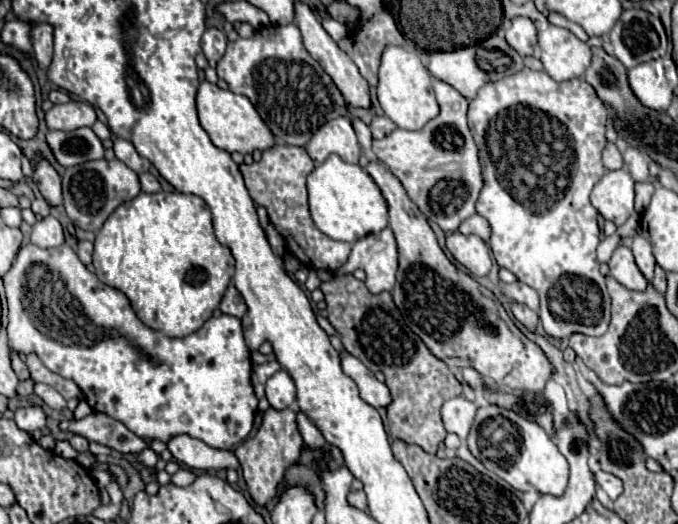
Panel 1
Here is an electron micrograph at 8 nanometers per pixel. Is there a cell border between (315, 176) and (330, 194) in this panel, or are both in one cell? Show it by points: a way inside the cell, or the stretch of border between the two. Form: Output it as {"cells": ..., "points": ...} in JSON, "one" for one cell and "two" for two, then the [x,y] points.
{"cells":"one","points":[[319,187]]}

